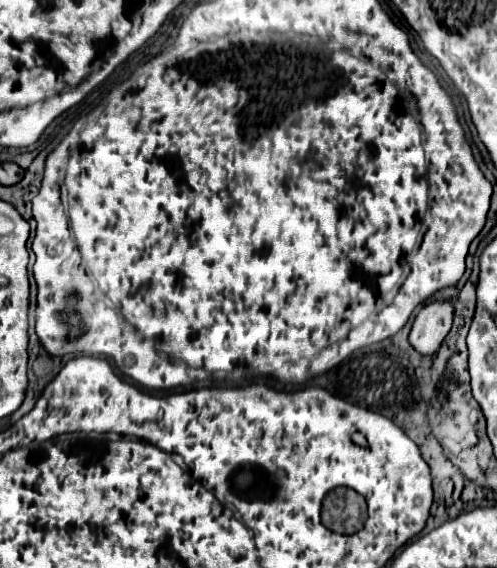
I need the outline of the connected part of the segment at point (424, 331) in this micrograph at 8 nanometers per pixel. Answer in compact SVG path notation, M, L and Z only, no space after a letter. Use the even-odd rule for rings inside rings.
M453 301L427 303L415 317L409 343L421 355L433 355L447 337L453 323Z

